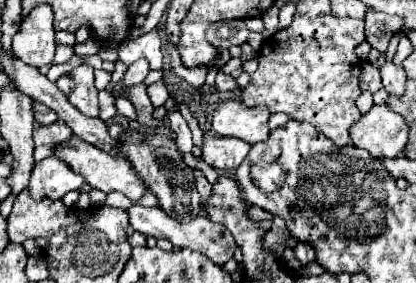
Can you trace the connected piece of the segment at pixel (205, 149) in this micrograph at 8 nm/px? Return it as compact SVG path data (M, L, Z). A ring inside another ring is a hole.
M212 133L202 135L202 161L218 171L236 171L248 155L250 145L234 137L216 137Z

